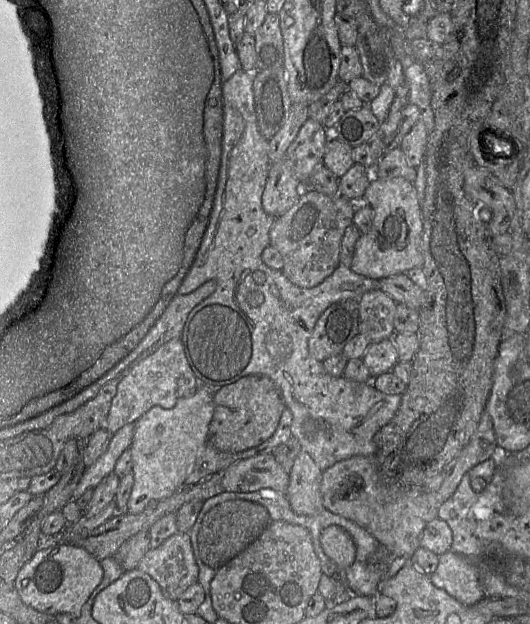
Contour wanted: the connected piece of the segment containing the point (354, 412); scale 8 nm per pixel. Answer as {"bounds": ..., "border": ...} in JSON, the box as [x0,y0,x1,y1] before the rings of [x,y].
{"bounds":[178,69,401,471],"border":[[[239,69],[222,84],[222,156],[214,205],[193,265],[178,293],[189,294],[209,280],[215,280],[217,287],[190,312],[180,339],[200,386],[217,390],[248,375],[270,378],[278,386],[285,407],[292,413],[292,436],[298,439],[302,450],[324,471],[353,456],[372,457],[376,452],[374,436],[396,414],[401,395],[385,394],[374,388],[371,382],[359,383],[344,376],[333,377],[326,372],[323,362],[309,353],[309,338],[326,309],[343,300],[359,301],[364,293],[380,289],[379,280],[359,275],[339,262],[336,270],[321,284],[302,288],[292,283],[282,270],[270,268],[262,259],[263,250],[271,244],[270,229],[275,217],[268,214],[262,205],[271,161],[269,140],[263,137],[257,122],[254,75],[255,72]]]}

